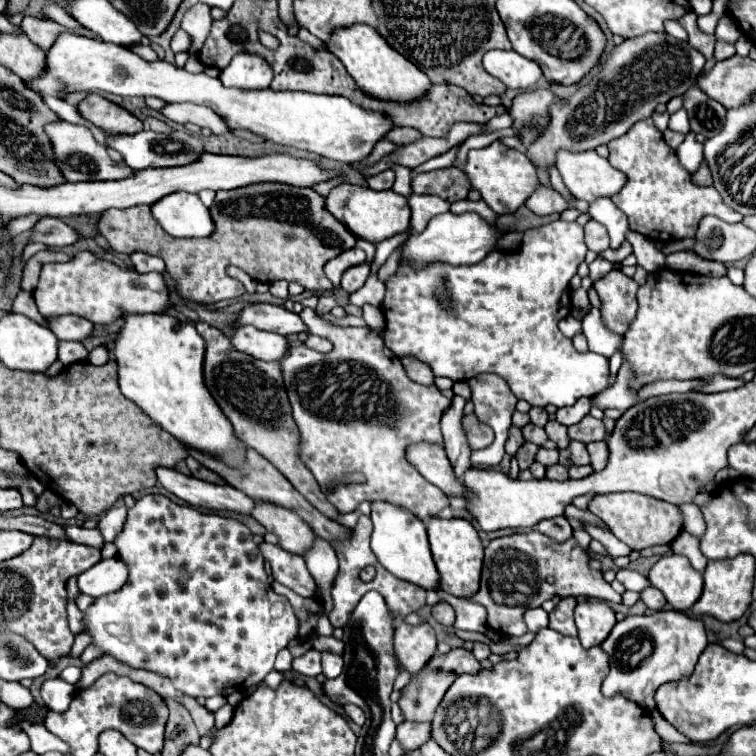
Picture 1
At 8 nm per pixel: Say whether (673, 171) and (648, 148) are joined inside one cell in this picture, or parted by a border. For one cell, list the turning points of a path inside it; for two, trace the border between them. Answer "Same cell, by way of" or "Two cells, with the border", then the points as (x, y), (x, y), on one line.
Same cell, by way of (657, 163)

